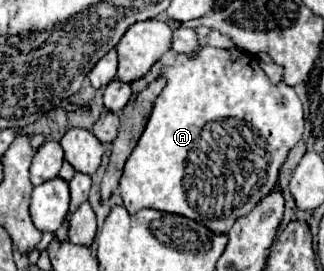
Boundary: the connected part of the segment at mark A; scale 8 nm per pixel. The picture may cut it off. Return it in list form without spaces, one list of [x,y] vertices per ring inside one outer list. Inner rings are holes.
[[[204,45],[196,57],[180,53],[174,65],[162,69],[160,77],[166,79],[166,85],[154,101],[146,129],[128,157],[120,179],[124,207],[130,215],[136,215],[144,207],[178,213],[204,223],[216,233],[226,233],[238,217],[248,215],[276,185],[288,151],[300,141],[304,131],[302,103],[286,83],[272,85],[260,69],[258,59],[244,51],[224,51]],[[222,119],[226,119],[226,125],[206,125]]]

